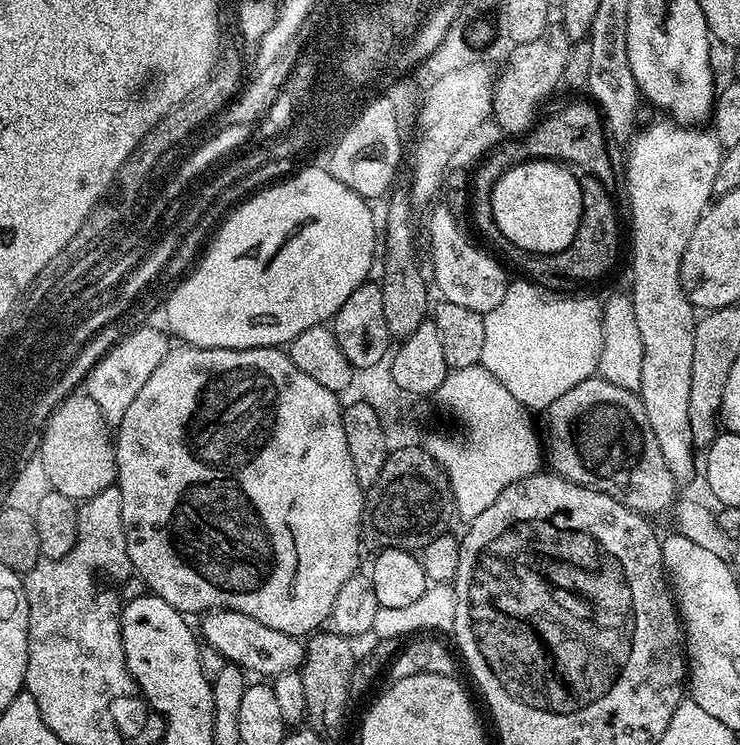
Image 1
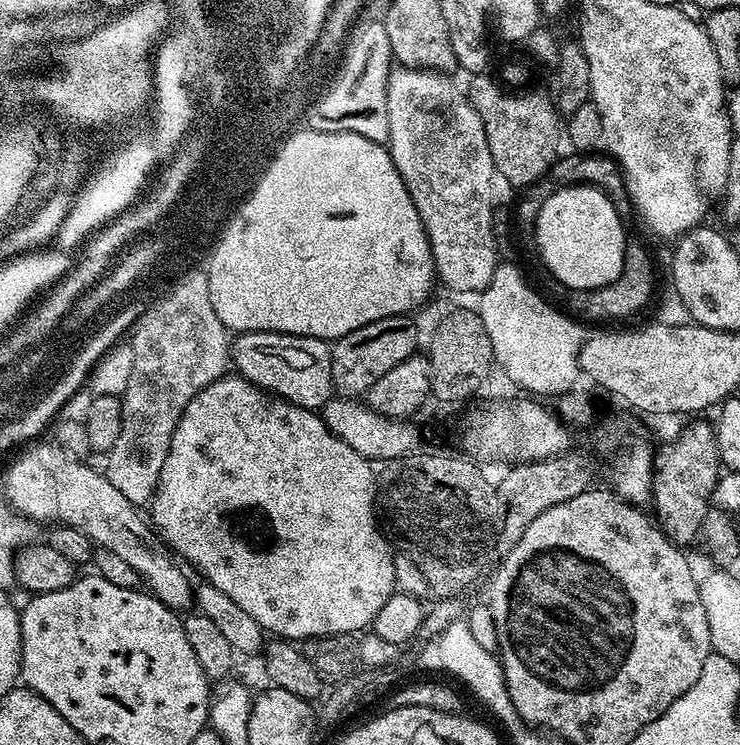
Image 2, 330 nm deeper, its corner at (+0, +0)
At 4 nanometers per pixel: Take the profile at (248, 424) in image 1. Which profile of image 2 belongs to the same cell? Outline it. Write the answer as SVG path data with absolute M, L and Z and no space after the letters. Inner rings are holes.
M225 374L194 394L180 415L180 421L170 438L166 462L162 462L156 495L150 501L150 520L160 539L181 561L189 560L204 575L201 577L207 583L222 590L222 594L227 594L233 602L238 602L238 606L242 606L242 610L246 610L246 614L250 614L250 618L254 618L254 622L258 622L265 633L289 642L303 642L312 636L360 634L371 625L378 610L386 606L386 598L397 591L392 562L394 554L378 527L378 476L375 471L372 473L372 468L373 461L367 460L358 454L358 450L354 450L354 446L335 436L319 411L267 392L245 376Z

